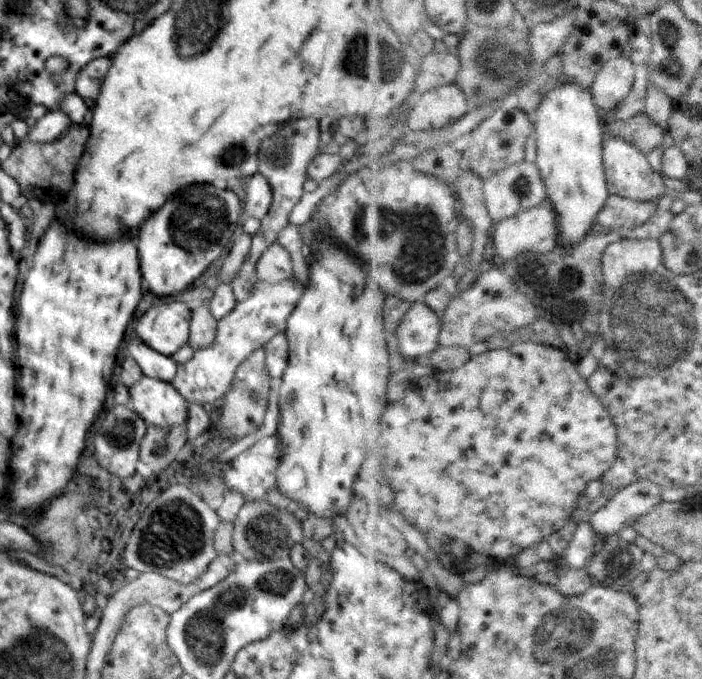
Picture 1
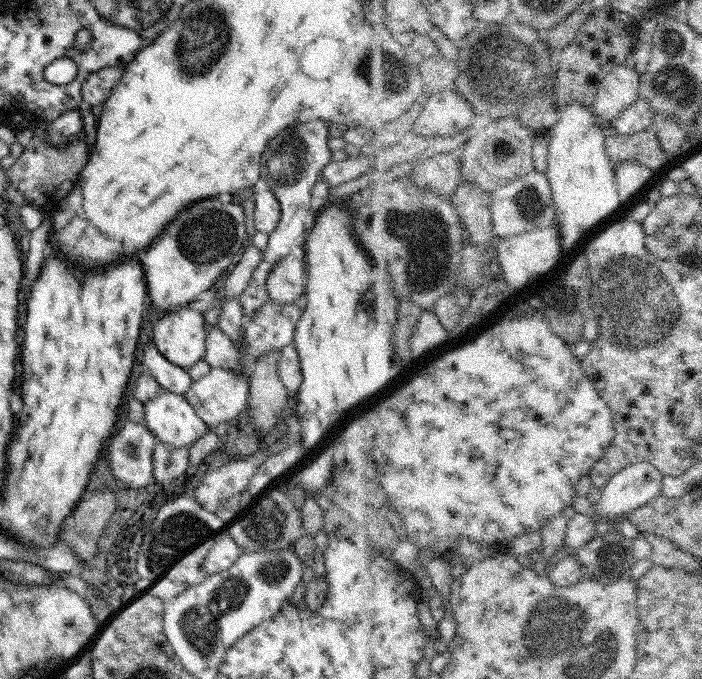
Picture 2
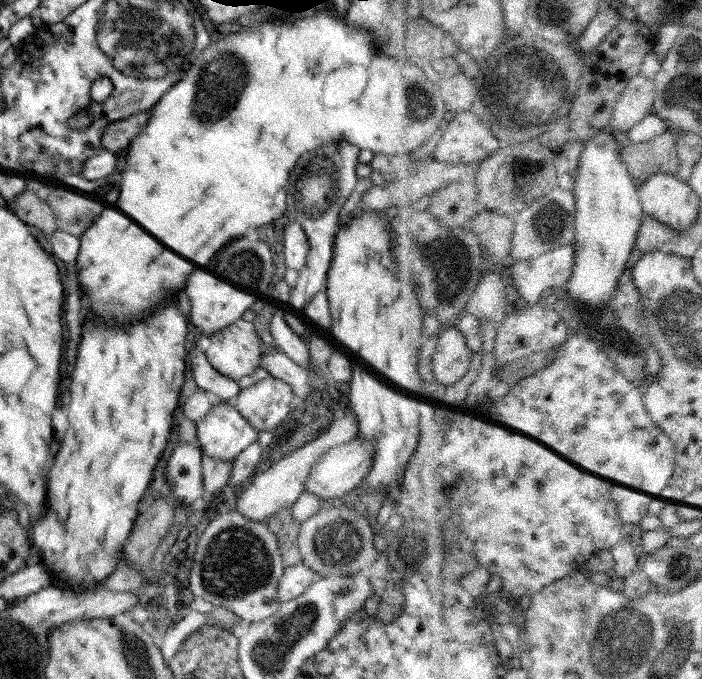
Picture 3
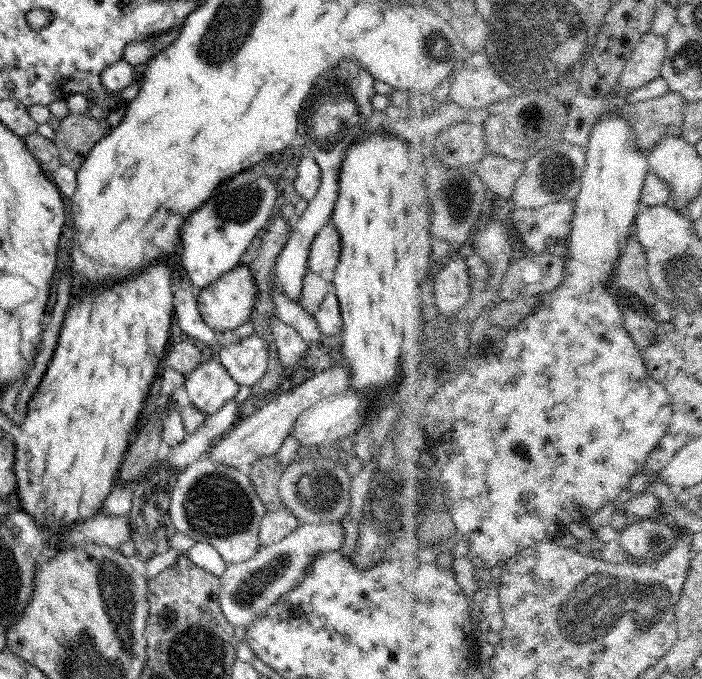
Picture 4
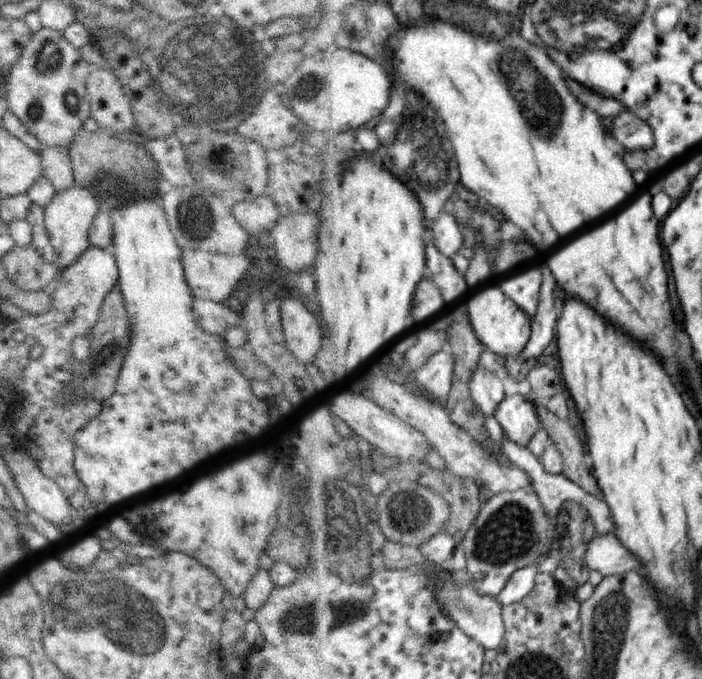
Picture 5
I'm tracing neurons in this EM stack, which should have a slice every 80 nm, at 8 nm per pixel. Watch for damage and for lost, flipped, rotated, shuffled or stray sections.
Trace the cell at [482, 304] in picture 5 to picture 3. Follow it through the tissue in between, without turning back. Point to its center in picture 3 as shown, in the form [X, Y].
[237, 351]

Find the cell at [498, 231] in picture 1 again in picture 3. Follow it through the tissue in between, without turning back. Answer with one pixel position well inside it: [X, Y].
[554, 270]

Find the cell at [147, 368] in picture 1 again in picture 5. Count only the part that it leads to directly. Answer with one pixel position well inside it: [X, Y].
[543, 327]

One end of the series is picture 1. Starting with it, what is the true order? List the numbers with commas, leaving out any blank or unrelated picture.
1, 2, 3, 4, 5

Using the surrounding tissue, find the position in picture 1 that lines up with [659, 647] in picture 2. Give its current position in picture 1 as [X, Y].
[664, 653]

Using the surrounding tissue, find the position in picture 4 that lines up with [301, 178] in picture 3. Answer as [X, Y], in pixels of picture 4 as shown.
[313, 108]

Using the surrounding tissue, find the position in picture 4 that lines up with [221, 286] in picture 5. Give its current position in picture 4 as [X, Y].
[528, 244]

